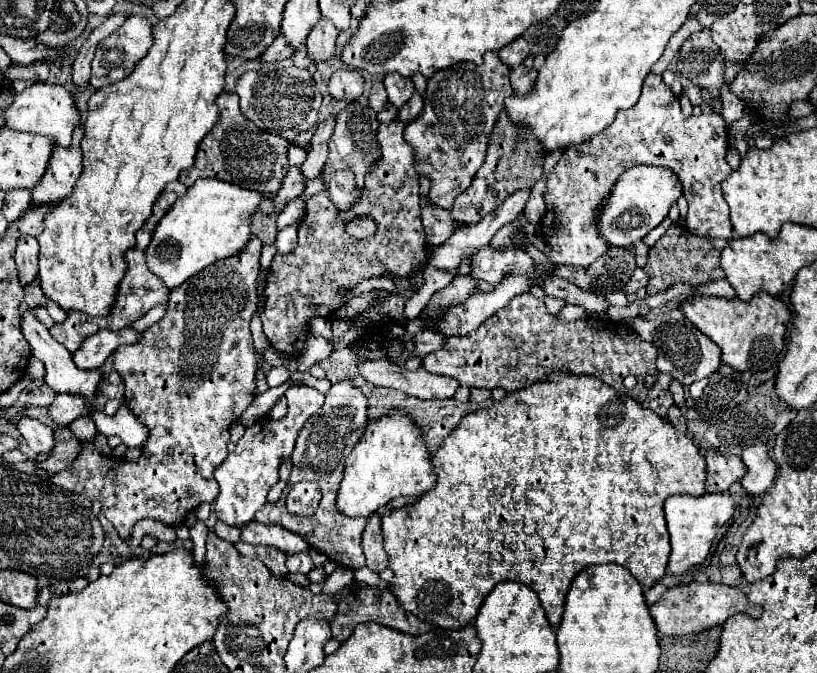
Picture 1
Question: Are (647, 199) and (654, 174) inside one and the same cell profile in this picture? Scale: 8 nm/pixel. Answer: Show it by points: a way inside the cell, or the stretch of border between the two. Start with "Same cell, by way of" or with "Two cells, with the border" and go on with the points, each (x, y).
Same cell, by way of (645, 187)

